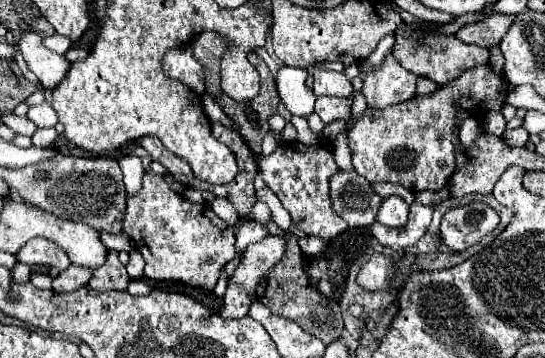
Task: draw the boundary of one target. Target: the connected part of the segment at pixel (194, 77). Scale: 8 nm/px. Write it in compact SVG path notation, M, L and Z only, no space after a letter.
M190 43L170 49L164 55L162 71L164 71L166 77L184 83L186 87L190 87L198 95L202 95L204 89L206 89L204 87L204 67L194 57L194 51L192 51Z

